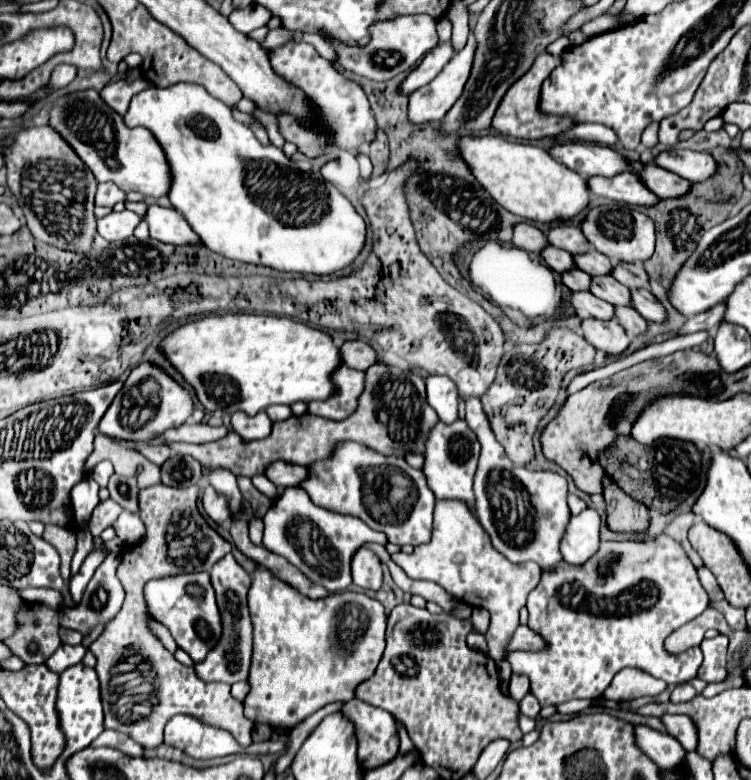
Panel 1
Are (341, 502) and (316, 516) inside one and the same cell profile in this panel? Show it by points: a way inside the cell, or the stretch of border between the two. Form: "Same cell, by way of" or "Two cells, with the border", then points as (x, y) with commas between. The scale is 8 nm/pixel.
Two cells, with the border (300, 486), (307, 492), (307, 495), (310, 495), (311, 501), (314, 501), (319, 507), (362, 519), (371, 529), (384, 533), (388, 542)

